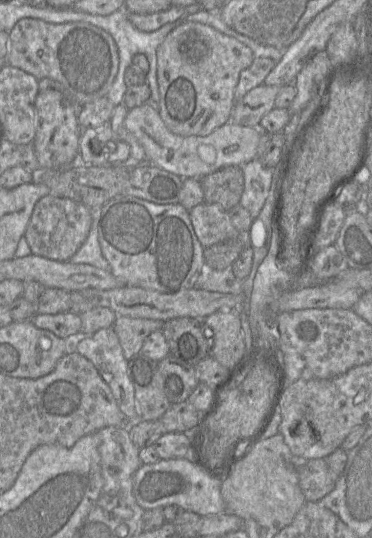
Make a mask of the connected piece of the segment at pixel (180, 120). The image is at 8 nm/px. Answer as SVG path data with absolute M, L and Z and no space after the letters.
M184 21L167 34L158 46L156 55L160 94L158 112L172 133L180 136L207 136L231 120L234 91L240 72L248 68L254 59L254 54L249 47L211 26Z

